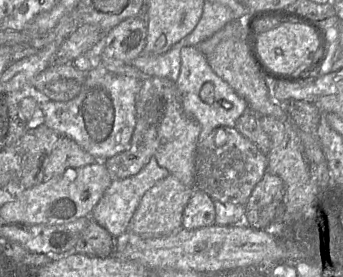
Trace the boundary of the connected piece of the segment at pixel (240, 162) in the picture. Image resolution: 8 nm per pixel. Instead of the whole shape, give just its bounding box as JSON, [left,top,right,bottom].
[195,126,267,204]

